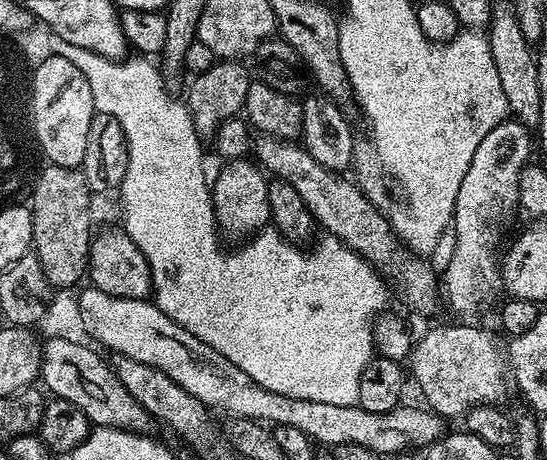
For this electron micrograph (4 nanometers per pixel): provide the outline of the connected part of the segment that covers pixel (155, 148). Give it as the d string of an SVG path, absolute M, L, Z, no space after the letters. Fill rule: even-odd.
M49 35L48 39L48 47L47 51L54 56L61 56L62 58L68 59L70 62L74 62L74 66L78 66L78 70L82 70L82 74L86 77L86 83L90 85L90 90L94 93L94 106L96 107L97 112L101 112L102 114L110 114L110 118L118 118L118 122L122 126L122 130L124 131L124 141L126 142L126 146L128 147L128 173L124 175L124 180L120 183L118 189L118 195L120 195L120 204L124 207L124 221L122 221L122 227L127 236L132 239L134 242L134 246L138 246L138 250L142 250L144 252L144 257L146 258L146 262L152 268L152 291L154 293L154 303L160 307L164 313L168 315L178 326L182 326L186 330L190 330L190 334L194 334L198 339L202 342L206 342L207 344L211 344L212 348L218 352L218 354L222 354L226 359L234 364L234 366L238 366L249 376L254 382L258 382L258 386L262 386L266 390L270 390L274 394L280 394L282 396L289 396L290 398L302 398L303 400L309 400L310 402L334 402L334 406L350 406L351 404L358 405L358 382L362 378L362 370L366 370L366 366L370 361L372 361L374 355L374 334L372 333L372 327L376 324L376 317L381 315L385 311L384 308L388 304L388 288L389 285L386 283L385 277L381 276L379 272L376 271L375 268L372 267L368 261L364 260L357 252L354 250L350 250L344 243L342 243L339 238L336 236L330 236L327 234L321 235L321 240L317 242L316 245L313 246L312 252L303 252L301 245L299 243L293 242L285 238L285 236L281 236L279 232L275 230L261 230L251 238L245 239L243 241L244 244L241 246L237 252L224 252L224 248L220 245L220 236L222 237L222 229L219 224L216 222L216 211L214 210L214 206L212 205L212 189L210 187L209 177L204 177L204 150L200 146L202 144L201 137L196 135L196 127L194 126L194 122L192 121L192 116L188 112L188 105L185 103L183 99L175 100L174 97L171 96L170 93L164 89L165 79L162 77L162 72L159 67L156 68L151 64L151 59L148 58L136 58L140 60L132 60L133 58L125 58L123 60L111 60L110 58L106 58L102 54L94 54L93 52L87 52L86 50L82 50L82 46L73 46L71 42L66 42L62 38L58 38L57 36Z

